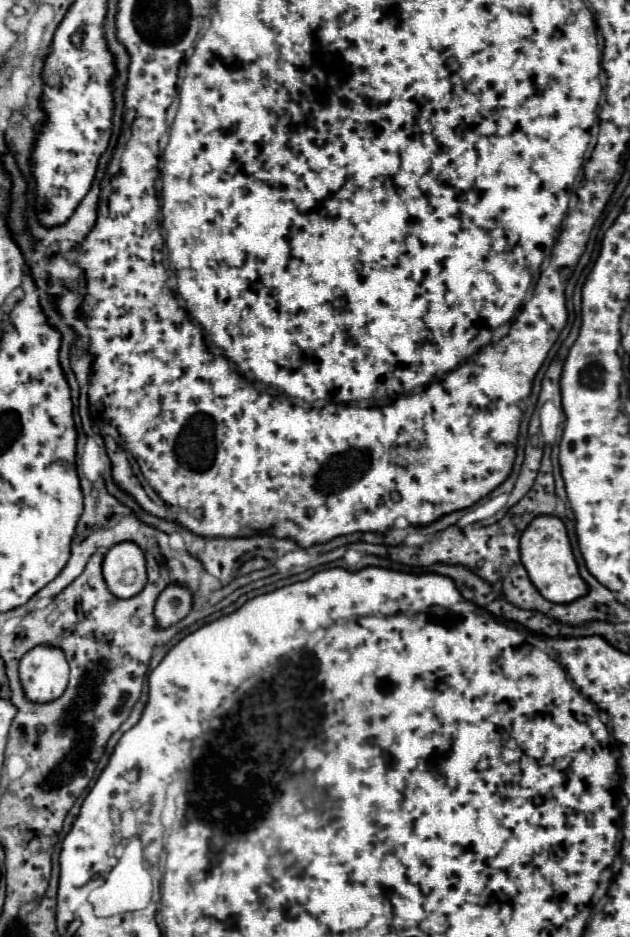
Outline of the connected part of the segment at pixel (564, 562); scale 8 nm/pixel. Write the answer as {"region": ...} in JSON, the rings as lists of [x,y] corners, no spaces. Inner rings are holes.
{"region":[[[541,514],[535,516],[533,522],[523,530],[521,534],[521,562],[533,582],[533,586],[547,598],[549,602],[573,602],[579,598],[579,594],[587,592],[587,586],[583,586],[583,580],[577,570],[577,562],[571,552],[571,544],[567,538],[567,530],[561,518]]]}

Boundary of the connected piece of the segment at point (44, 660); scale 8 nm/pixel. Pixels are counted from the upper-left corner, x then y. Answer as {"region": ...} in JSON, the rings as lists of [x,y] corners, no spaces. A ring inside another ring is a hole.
{"region":[[[39,644],[19,662],[19,678],[31,702],[51,702],[63,694],[69,678],[69,664],[59,646]]]}

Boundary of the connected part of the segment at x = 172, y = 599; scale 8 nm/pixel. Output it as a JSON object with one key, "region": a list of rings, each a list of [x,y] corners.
{"region":[[[169,584],[157,598],[155,604],[155,618],[159,626],[167,628],[183,620],[193,608],[191,590],[185,584]]]}

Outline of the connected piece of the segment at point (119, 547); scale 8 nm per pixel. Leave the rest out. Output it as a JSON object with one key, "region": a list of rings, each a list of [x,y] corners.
{"region":[[[119,542],[103,558],[103,578],[117,598],[131,598],[147,584],[145,556],[135,542]]]}

